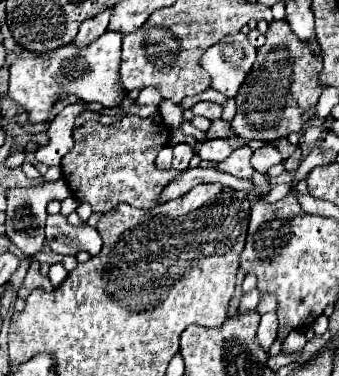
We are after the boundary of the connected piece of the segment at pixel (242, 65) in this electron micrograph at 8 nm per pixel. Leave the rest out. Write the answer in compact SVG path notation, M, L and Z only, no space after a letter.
M241 33L231 35L225 43L217 43L201 59L201 67L211 73L211 87L235 97L255 63L257 49Z

